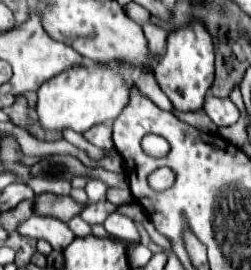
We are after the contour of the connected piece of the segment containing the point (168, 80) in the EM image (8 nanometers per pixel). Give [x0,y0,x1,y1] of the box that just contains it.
[155,21,213,111]

